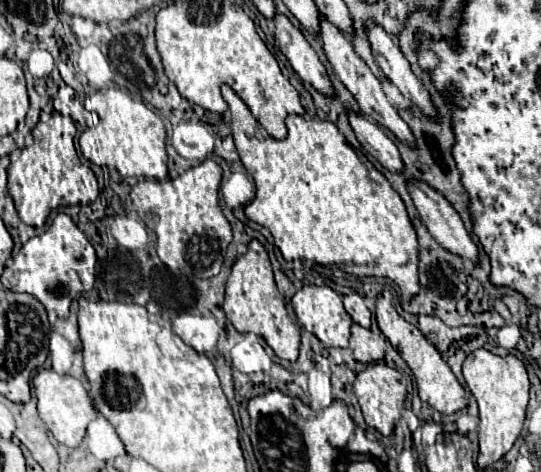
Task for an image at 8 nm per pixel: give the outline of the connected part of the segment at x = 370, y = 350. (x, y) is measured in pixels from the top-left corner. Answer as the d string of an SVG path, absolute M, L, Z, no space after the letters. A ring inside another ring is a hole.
M352 324L350 348L358 362L376 362L385 356L387 341L383 335L372 334L370 330Z

